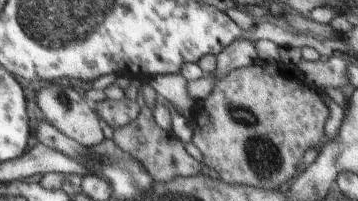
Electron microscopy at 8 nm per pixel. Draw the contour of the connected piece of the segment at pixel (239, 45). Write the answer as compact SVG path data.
M238 38L232 45L229 45L224 52L216 55L217 66L212 72L212 76L224 79L230 71L240 69L241 67L249 67L258 60L256 52L256 41L240 40Z

